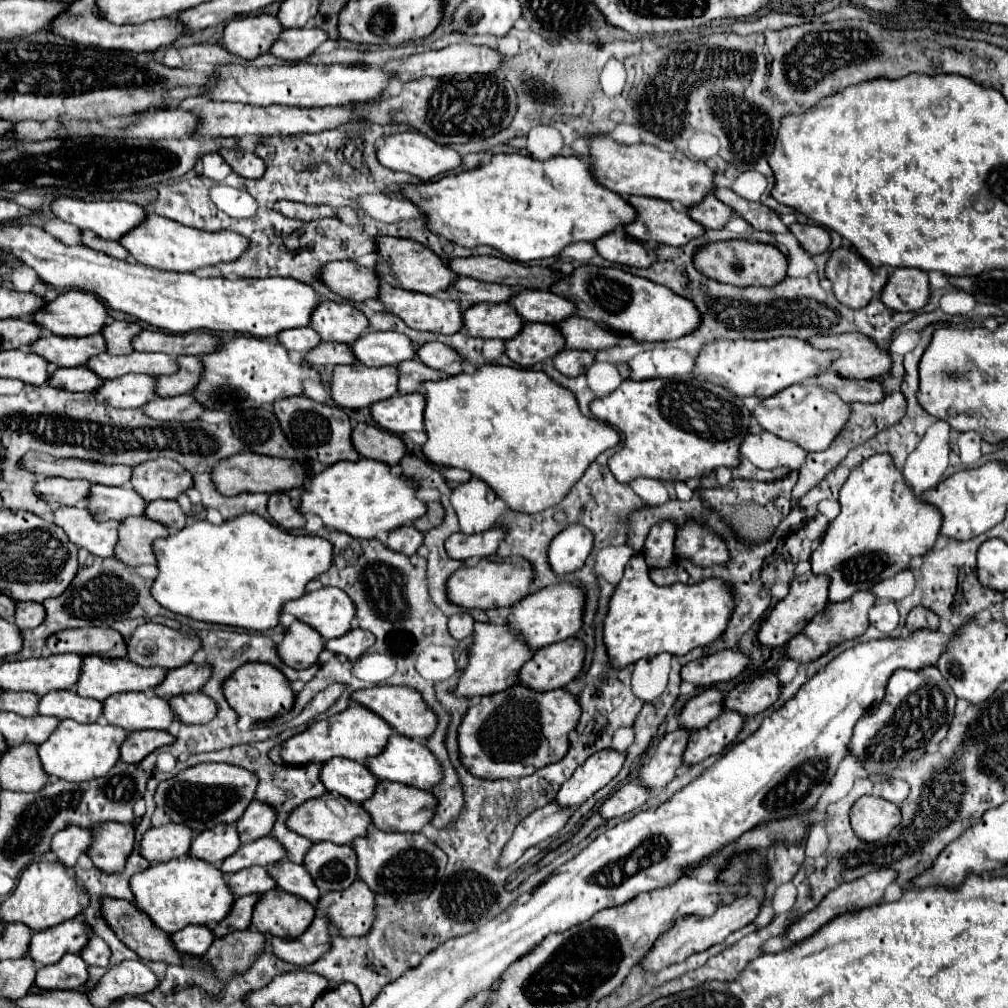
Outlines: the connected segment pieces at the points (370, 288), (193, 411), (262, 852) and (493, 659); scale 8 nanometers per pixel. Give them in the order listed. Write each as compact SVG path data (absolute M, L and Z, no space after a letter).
M331 261L321 267L317 279L327 285L333 293L349 301L375 299L379 281L377 273L369 267L361 267L353 261Z
M189 395L177 397L155 397L141 407L143 413L155 421L193 421L203 413L203 407L197 405Z
M261 837L249 845L241 845L231 857L227 857L219 869L225 875L237 873L245 867L267 867L273 865L273 861L281 861L285 857L285 849L281 849L281 845L277 845L277 841L273 841L273 837Z
M475 623L473 629L473 643L467 649L469 661L465 665L465 669L461 671L459 683L453 689L453 693L457 697L485 697L485 695L493 695L499 691L509 689L511 685L517 683L517 671L521 669L521 665L527 661L529 653L523 645L517 645L517 641L513 641L513 637L509 637L509 633L505 633L505 629L501 629L501 625L491 625L491 623Z

